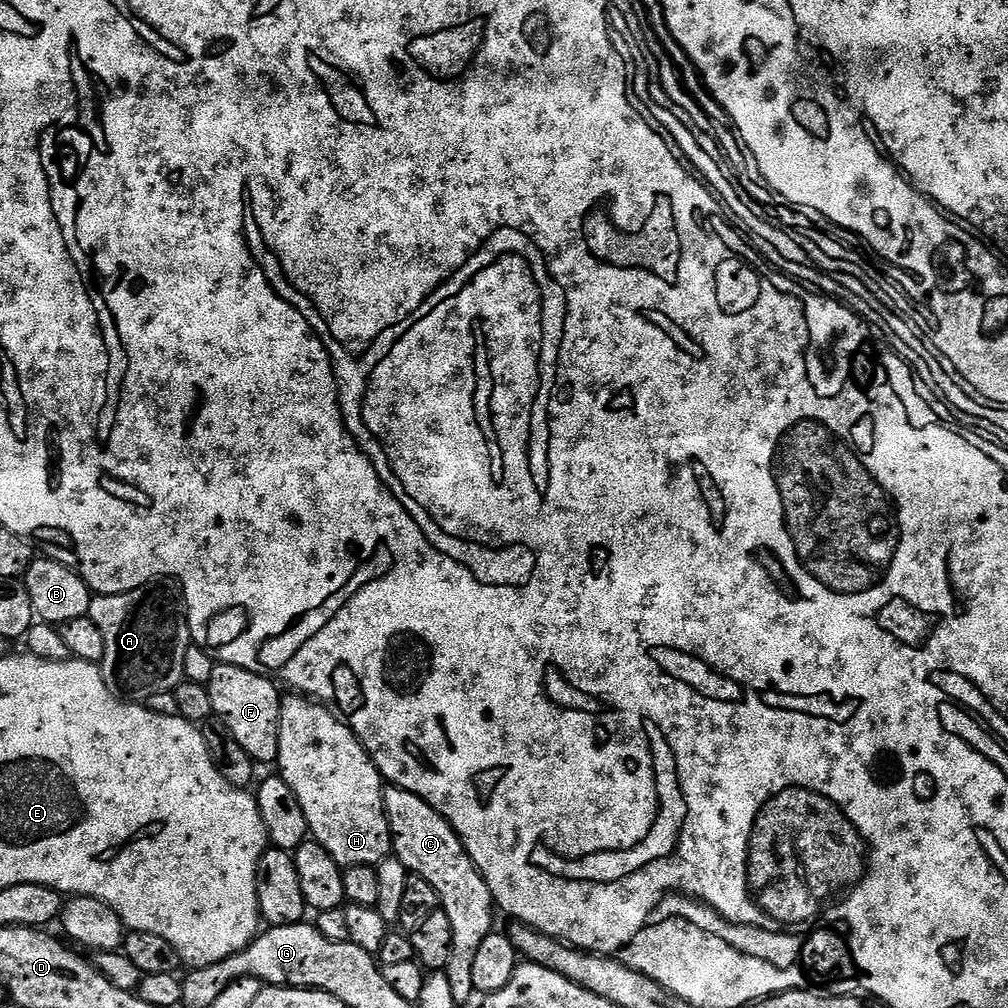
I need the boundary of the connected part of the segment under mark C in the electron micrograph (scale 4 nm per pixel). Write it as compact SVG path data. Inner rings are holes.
M388 786L384 789L384 809L392 831L393 853L408 867L411 875L421 876L426 882L430 882L430 886L434 886L440 899L440 908L446 918L450 918L454 942L448 955L446 971L454 993L454 1002L458 1006L464 1006L476 992L472 977L474 954L478 952L478 946L482 946L484 939L494 931L494 901L490 890L482 874L466 854L456 831L422 798L401 788Z

